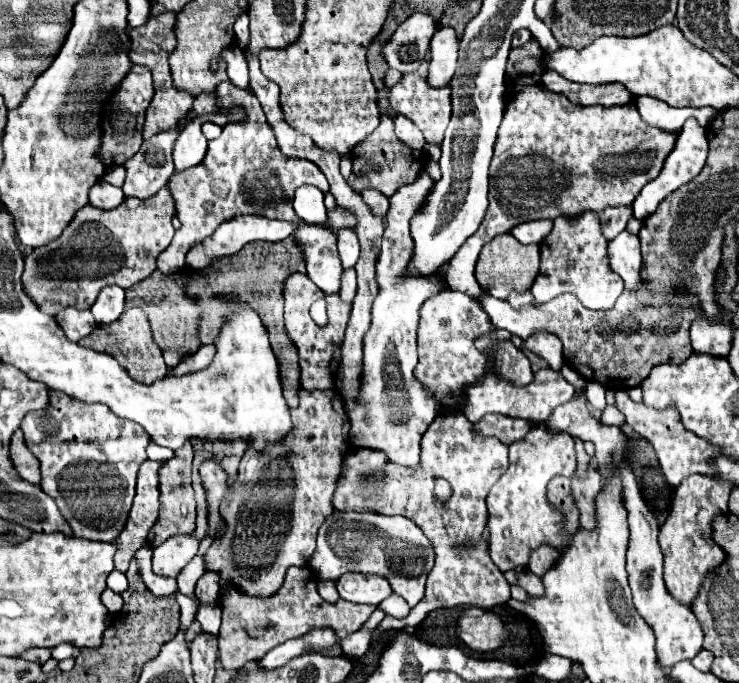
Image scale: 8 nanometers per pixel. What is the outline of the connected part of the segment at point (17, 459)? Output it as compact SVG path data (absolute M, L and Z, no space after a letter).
M17 430L11 438L11 460L13 460L15 470L19 472L21 478L25 478L31 484L39 484L39 478L41 478L39 476L39 460L27 448L21 430Z

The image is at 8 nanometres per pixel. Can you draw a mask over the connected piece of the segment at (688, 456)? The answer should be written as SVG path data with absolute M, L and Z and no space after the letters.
M615 390L615 406L619 408L619 412L623 412L627 424L631 424L631 428L641 434L643 438L647 438L657 452L661 470L667 478L667 482L671 486L677 486L683 478L691 476L691 472L701 472L701 474L715 474L715 470L709 466L709 460L719 456L719 448L711 446L709 442L705 442L703 438L691 434L689 430L683 428L681 420L679 420L679 412L675 408L665 408L665 410L653 410L645 404L637 404L629 398L627 390Z

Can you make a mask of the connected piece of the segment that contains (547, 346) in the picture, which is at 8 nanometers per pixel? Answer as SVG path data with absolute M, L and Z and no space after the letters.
M535 332L535 336L529 336L525 340L525 346L533 354L537 354L539 358L547 360L551 368L555 368L557 372L561 372L565 360L563 360L561 340L555 334L551 334L551 332Z

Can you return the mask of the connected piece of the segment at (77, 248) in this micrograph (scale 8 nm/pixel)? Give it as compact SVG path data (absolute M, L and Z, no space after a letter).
M161 188L155 196L147 200L139 198L125 198L123 204L119 204L113 210L99 210L93 206L83 206L79 212L75 212L71 224L63 230L59 240L53 240L51 244L45 244L43 248L35 248L29 256L25 256L25 272L23 272L23 292L39 306L41 312L47 312L49 316L57 316L63 308L79 308L87 310L95 302L101 288L117 284L121 288L131 288L133 284L147 278L157 266L157 256L171 244L171 238L175 234L175 228L171 224L171 218L175 214L173 198L167 188Z

